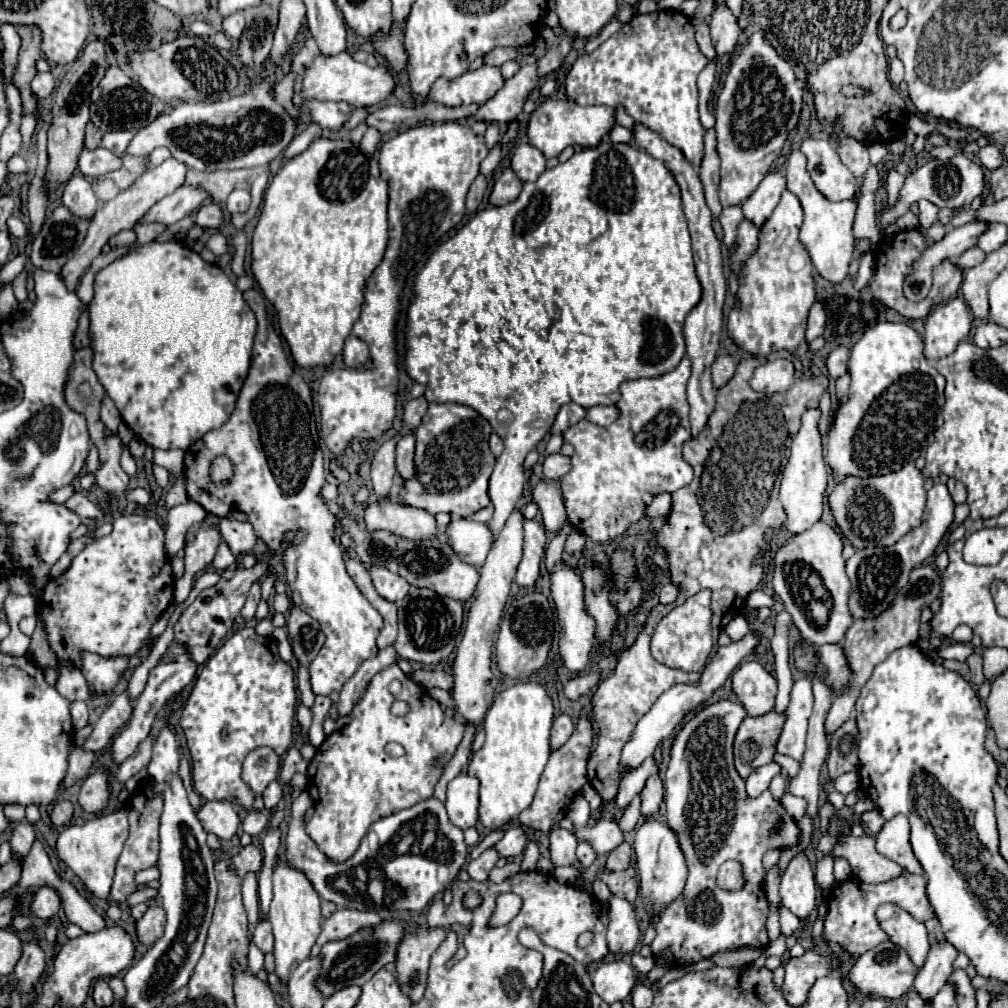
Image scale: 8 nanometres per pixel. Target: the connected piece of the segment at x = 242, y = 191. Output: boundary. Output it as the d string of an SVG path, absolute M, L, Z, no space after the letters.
M237 188L237 190L233 190L233 192L229 194L227 204L225 204L225 210L227 210L229 214L247 212L249 204L251 204L251 194L249 194L249 190L247 190L247 188Z

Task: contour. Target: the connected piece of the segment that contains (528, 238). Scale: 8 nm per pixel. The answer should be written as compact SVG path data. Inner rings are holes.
M607 136L595 148L577 148L577 152L555 168L545 170L535 182L525 182L521 194L505 204L493 206L477 212L467 224L463 224L455 236L445 240L425 262L425 266L415 274L413 280L413 300L407 308L405 318L405 370L409 378L425 386L427 402L455 402L477 410L489 420L493 430L505 444L503 454L497 458L495 470L489 478L489 498L495 508L489 528L493 540L499 536L507 516L513 512L517 500L521 498L523 484L527 480L523 460L525 456L549 434L553 420L563 404L569 400L583 408L615 404L621 398L619 386L635 378L653 378L661 372L673 370L685 356L683 322L685 316L701 300L701 284L695 274L695 262L691 252L691 236L683 212L683 202L679 194L679 184L673 174L663 166L661 160L631 144L615 144ZM509 410L509 422L505 422L503 412Z

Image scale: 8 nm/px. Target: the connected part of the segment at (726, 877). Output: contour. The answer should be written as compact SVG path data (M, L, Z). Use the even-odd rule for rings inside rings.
M729 862L719 868L719 884L723 888L731 888L731 890L741 888L741 876L743 876L741 866L737 862L733 862L733 864Z

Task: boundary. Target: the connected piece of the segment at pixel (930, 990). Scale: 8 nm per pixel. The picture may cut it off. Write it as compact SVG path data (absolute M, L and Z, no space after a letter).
M937 934L937 940L931 944L929 956L913 984L913 990L919 992L923 1000L931 1000L937 994L937 988L941 988L941 984L951 976L955 956L955 946L943 934Z

